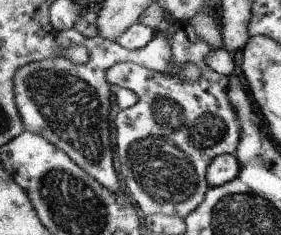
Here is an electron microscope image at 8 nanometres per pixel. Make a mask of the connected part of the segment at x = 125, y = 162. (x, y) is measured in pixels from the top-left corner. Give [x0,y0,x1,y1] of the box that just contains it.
[107,16,242,219]

